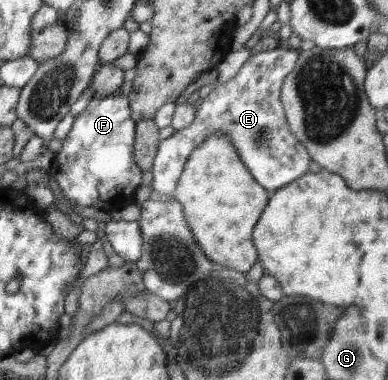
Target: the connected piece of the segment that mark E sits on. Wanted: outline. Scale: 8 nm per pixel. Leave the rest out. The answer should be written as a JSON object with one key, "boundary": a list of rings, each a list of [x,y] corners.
{"boundary":[[[277,48],[250,55],[235,77],[214,85],[193,121],[187,127],[175,130],[159,144],[153,160],[151,189],[161,195],[173,193],[187,158],[213,132],[229,138],[255,181],[270,193],[309,172],[312,159],[288,128],[280,100],[284,79],[295,67],[299,54],[300,50]]]}

